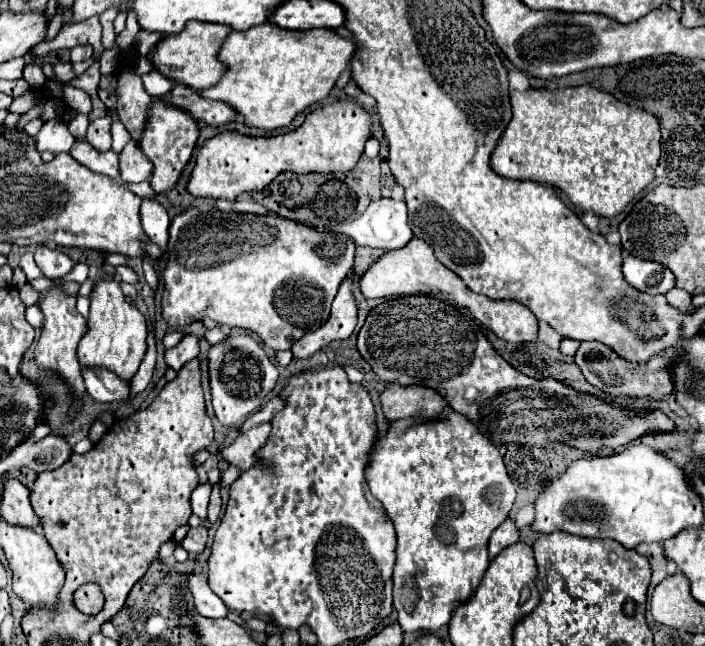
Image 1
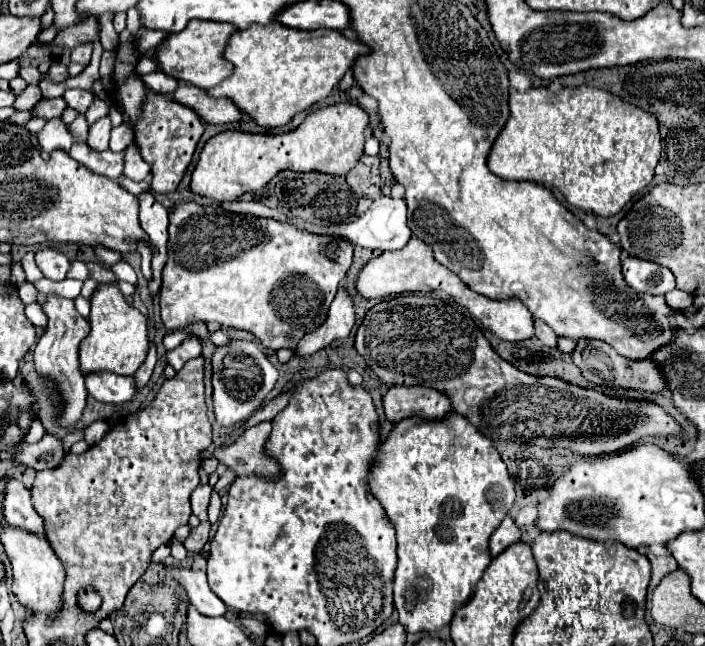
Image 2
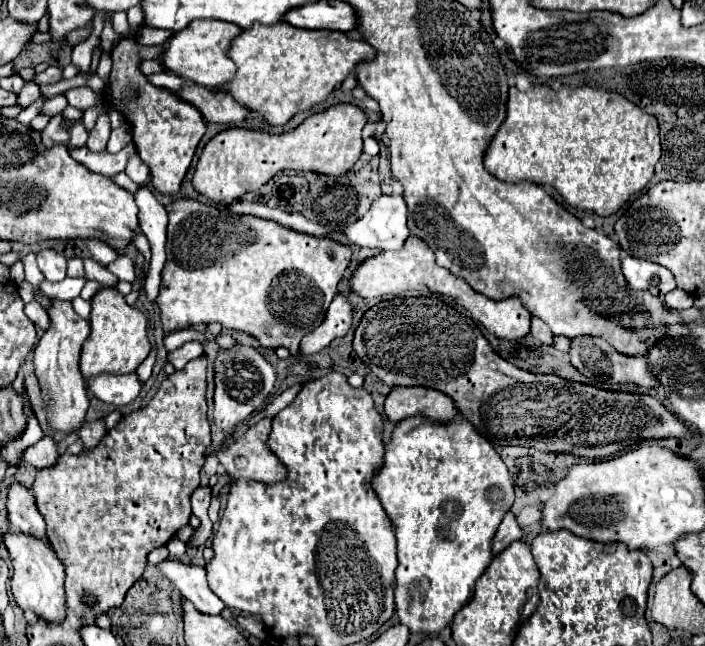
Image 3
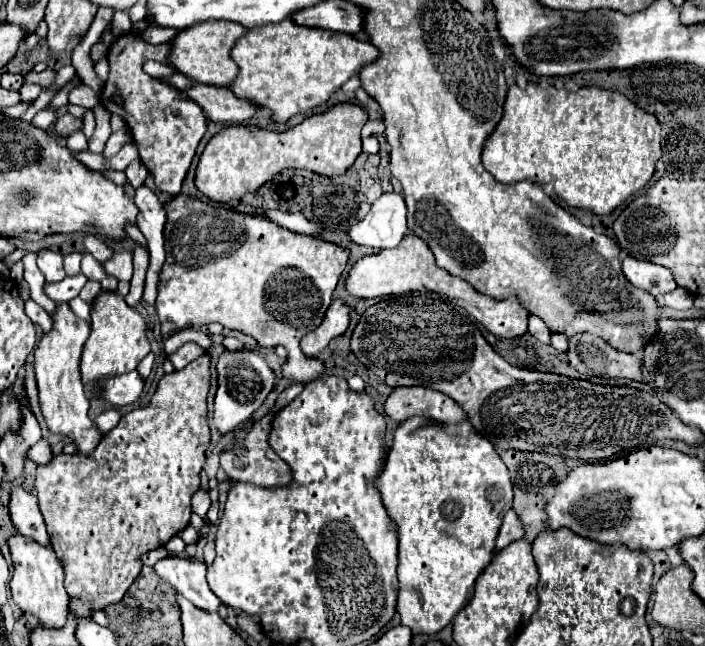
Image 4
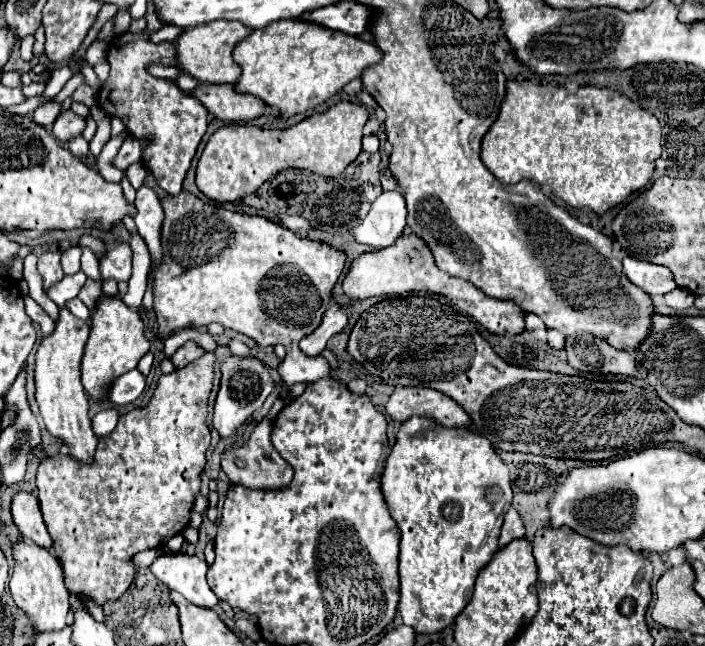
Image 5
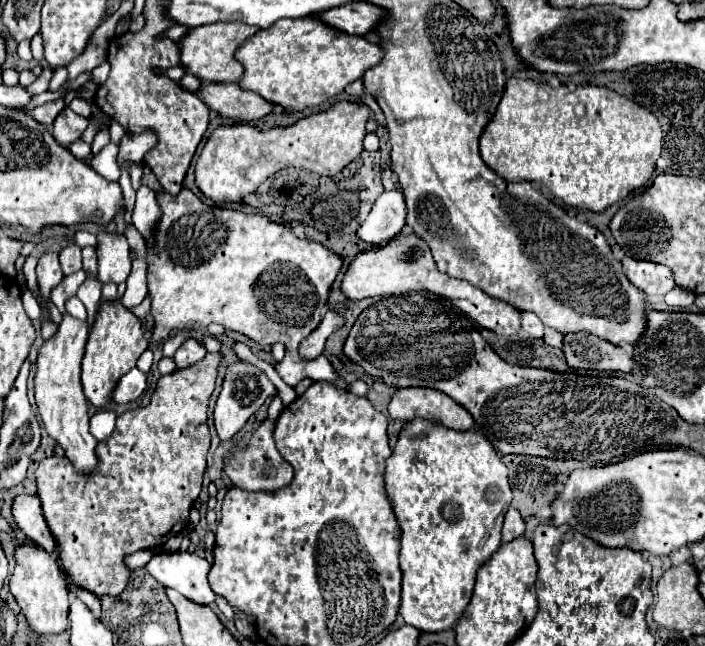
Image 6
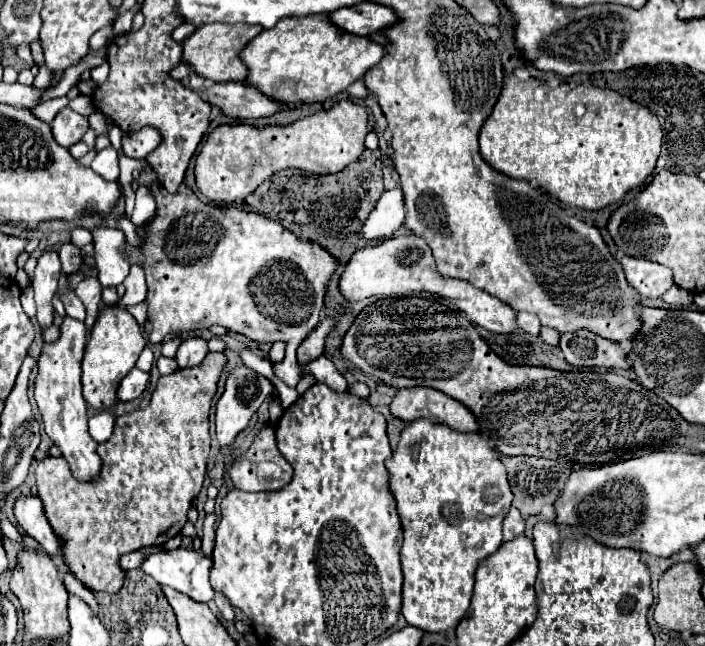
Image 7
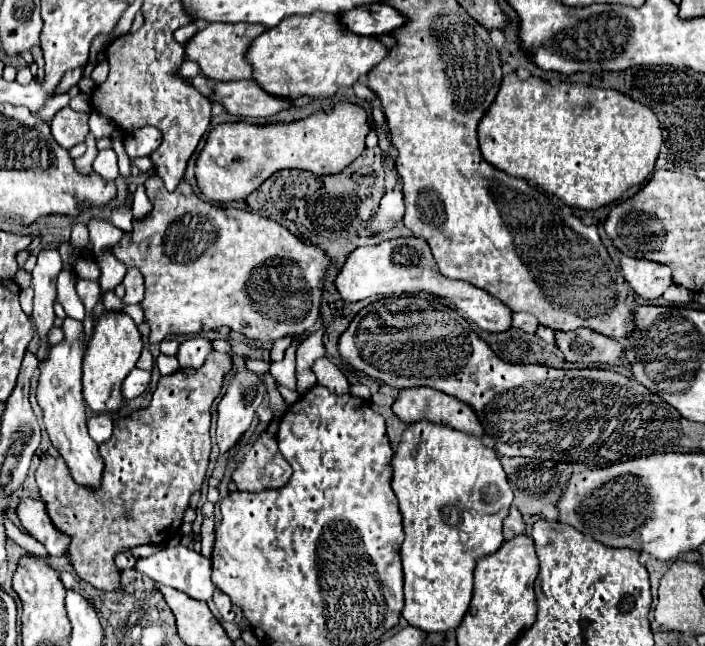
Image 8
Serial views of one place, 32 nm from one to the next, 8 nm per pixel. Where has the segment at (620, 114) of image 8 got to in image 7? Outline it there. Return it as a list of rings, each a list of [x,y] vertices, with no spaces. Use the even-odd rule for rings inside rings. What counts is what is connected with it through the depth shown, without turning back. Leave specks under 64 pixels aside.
[[[516,76],[506,78],[502,94],[480,130],[480,154],[500,174],[508,178],[528,180],[538,184],[566,206],[582,210],[602,210],[626,196],[632,188],[640,188],[652,176],[656,160],[662,148],[660,122],[648,108],[620,96],[614,90],[598,88],[590,83],[569,88],[561,83],[556,90],[548,88],[542,81],[518,80]],[[582,104],[586,110],[582,116],[574,114],[574,108]]]

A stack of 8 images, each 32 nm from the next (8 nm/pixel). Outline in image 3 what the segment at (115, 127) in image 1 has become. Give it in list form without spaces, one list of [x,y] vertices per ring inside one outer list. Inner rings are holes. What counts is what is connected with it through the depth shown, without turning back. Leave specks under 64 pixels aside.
[[[124,122],[120,128],[112,130],[112,136],[110,136],[110,142],[108,142],[108,152],[120,152],[126,144],[132,142],[132,128]]]

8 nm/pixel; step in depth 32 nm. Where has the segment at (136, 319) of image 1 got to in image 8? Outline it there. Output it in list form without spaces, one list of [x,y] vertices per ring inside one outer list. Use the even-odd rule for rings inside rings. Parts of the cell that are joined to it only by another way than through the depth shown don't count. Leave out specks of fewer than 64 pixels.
[[[122,310],[102,312],[100,318],[96,320],[94,334],[86,344],[84,362],[82,362],[84,400],[96,414],[106,410],[118,410],[124,404],[122,382],[128,376],[128,372],[136,366],[140,352],[142,352],[142,336],[134,320]]]

